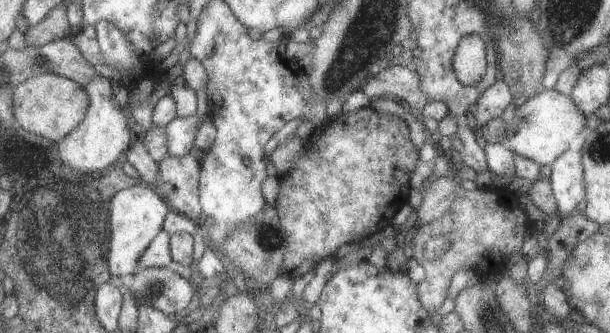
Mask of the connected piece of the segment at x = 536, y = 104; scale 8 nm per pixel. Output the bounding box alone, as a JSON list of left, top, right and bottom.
[503,90,585,166]

